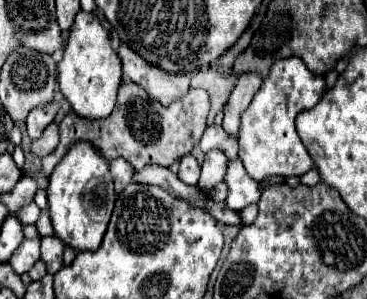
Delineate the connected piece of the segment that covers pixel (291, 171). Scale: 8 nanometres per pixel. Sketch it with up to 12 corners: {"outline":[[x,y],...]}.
{"outline":[[280,59],[242,115],[238,157],[256,181],[314,167],[294,119],[324,77]]}

